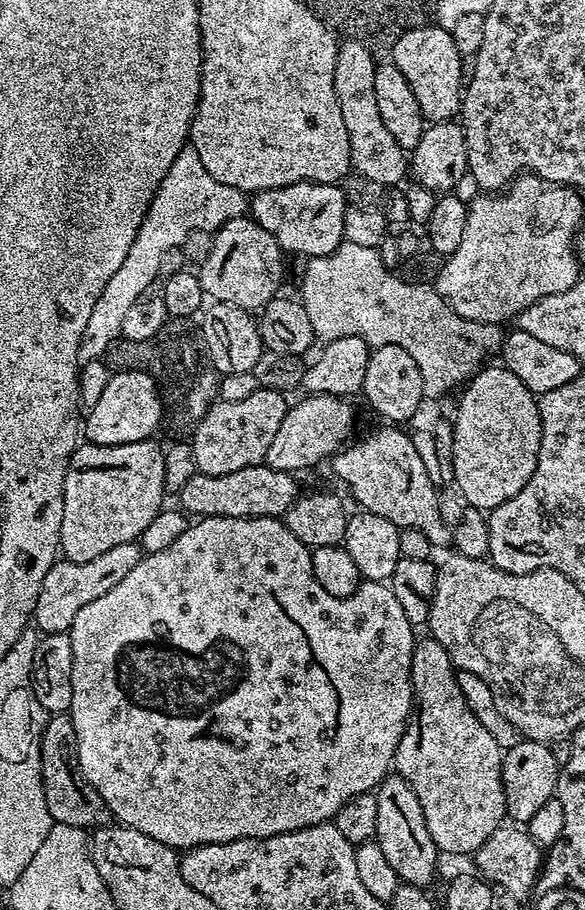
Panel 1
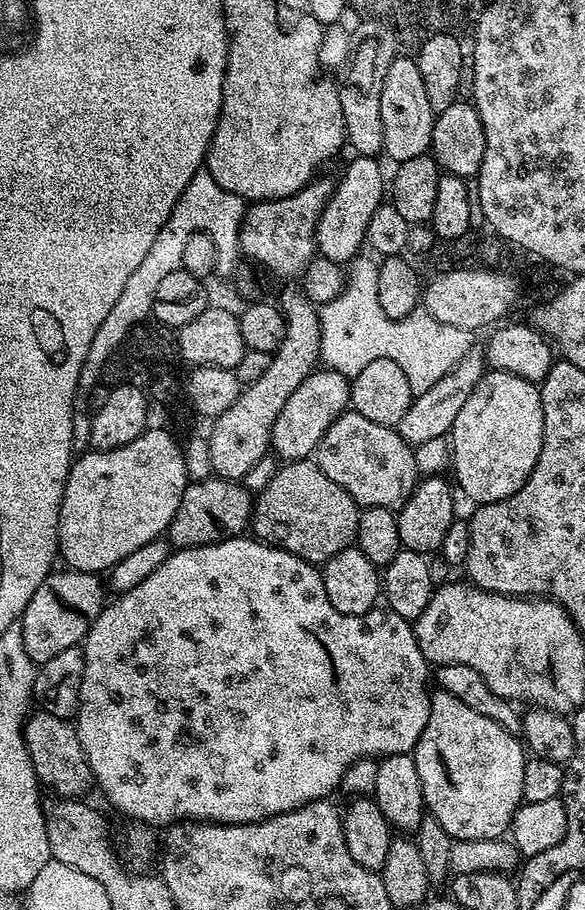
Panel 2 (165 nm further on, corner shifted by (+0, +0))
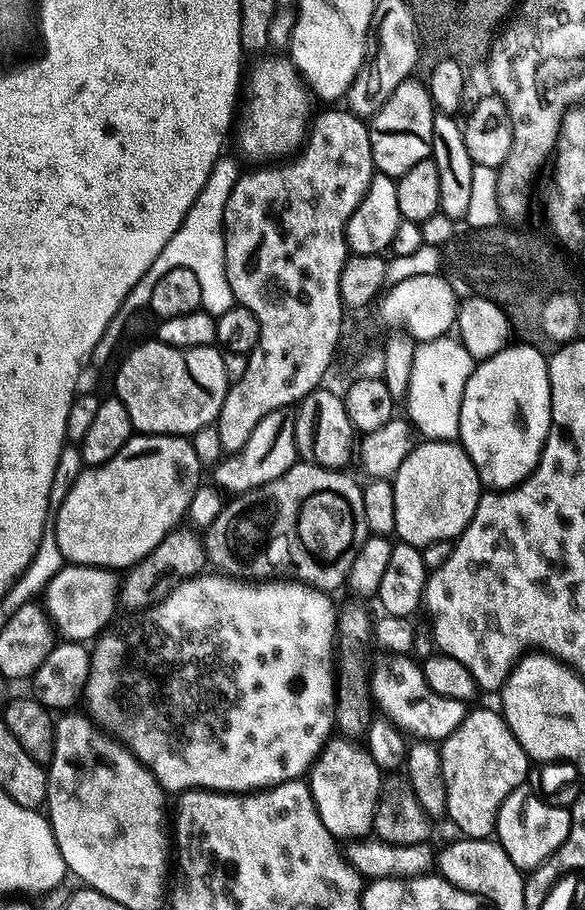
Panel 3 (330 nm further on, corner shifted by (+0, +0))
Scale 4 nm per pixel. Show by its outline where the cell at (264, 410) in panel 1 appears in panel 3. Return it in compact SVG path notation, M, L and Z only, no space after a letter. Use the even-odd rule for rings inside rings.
M340 106L329 107L332 108L329 112L324 112L321 116L319 113L311 121L306 143L301 147L295 158L289 159L279 166L261 167L264 168L261 172L245 171L238 178L234 190L230 190L230 199L226 201L226 214L224 215L226 278L230 282L230 290L234 290L236 304L249 308L258 318L260 326L258 346L254 346L254 350L248 353L246 374L242 374L242 378L231 381L226 398L222 402L222 410L216 416L215 426L218 430L218 438L222 441L222 450L226 454L242 450L242 446L246 446L246 438L250 438L250 434L254 434L254 426L258 426L258 422L262 422L262 418L266 418L266 414L288 410L288 407L291 409L293 406L299 405L300 401L313 392L315 388L321 387L323 380L320 379L327 374L328 367L331 366L332 359L336 356L336 347L340 344L340 327L343 326L344 315L346 315L346 309L340 302L340 275L342 274L342 266L348 261L350 255L348 243L344 240L344 231L348 225L350 214L354 214L358 202L362 202L362 198L370 186L374 169L372 167L368 124L361 117L354 115L353 112L349 112L343 107L340 107L341 109L336 107Z

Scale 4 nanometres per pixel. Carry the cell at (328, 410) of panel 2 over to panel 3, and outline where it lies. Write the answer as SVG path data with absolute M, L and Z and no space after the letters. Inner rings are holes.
M283 411L271 412L254 426L254 434L246 438L246 446L242 450L225 455L224 459L216 465L214 469L215 483L221 489L227 490L230 494L249 492L266 482L274 482L286 470L290 470L292 464L297 463L298 445L296 442L296 422L295 419L284 420Z

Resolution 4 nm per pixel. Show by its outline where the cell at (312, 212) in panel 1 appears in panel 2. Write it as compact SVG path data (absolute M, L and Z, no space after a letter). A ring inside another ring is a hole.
M357 155L356 160L348 164L348 169L344 172L344 177L333 187L332 197L324 204L324 209L320 211L320 217L316 223L316 251L319 255L330 258L337 262L348 262L353 259L365 247L366 226L370 224L370 217L374 210L386 200L386 172L380 169L380 160L374 156Z

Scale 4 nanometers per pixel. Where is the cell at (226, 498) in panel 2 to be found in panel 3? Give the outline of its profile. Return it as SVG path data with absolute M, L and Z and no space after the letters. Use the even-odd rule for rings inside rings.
M177 526L154 546L146 558L142 558L127 569L120 587L119 603L128 607L128 610L139 610L154 604L163 598L172 588L177 588L183 580L191 576L199 576L206 568L206 544L199 531L191 532L185 526ZM200 534L200 536L199 536ZM205 564L205 568L204 568ZM128 576L128 577L127 577Z

